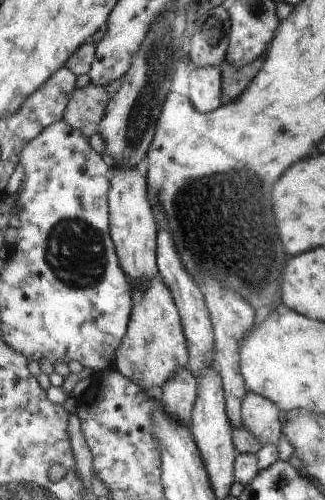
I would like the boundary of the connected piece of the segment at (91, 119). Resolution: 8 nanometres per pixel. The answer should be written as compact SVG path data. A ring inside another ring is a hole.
M89 84L78 88L69 101L65 122L73 129L79 129L84 137L99 133L100 122L104 120L112 93L107 93L103 87Z

